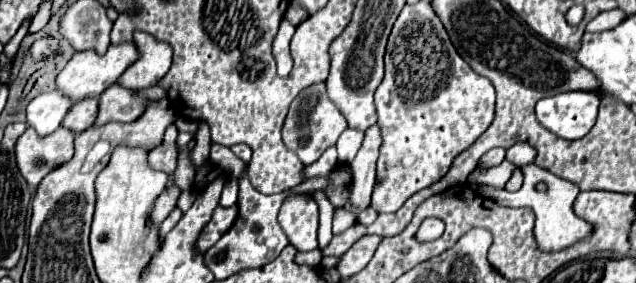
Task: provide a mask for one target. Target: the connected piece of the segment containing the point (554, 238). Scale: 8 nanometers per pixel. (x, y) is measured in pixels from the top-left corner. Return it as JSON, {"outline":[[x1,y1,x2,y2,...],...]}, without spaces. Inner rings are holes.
{"outline":[[529,164,521,168,524,174,524,183,518,192,508,192,508,190,498,190,492,186,482,186,482,196,494,198,496,202,504,204,506,207,532,207,534,214,536,214,536,224,534,224,534,236,536,236,536,244,542,252,554,252,559,250,566,250,570,246,574,246,576,242,582,242,584,238,588,238,594,230,594,226,590,222,586,222,584,218,576,216,572,206,574,200,580,192,580,188,564,178,554,176,552,172,544,170,536,166,536,164],[538,232,546,232,546,234,538,234]]}

